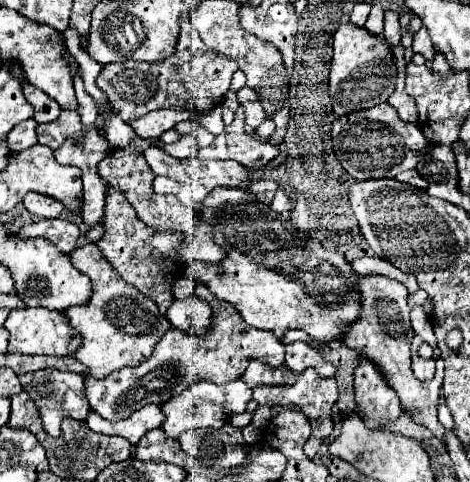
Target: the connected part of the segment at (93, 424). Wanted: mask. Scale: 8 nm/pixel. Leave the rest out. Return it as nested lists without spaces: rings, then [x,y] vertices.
[[[147,405],[147,409],[139,409],[129,419],[123,419],[123,421],[117,421],[117,423],[105,421],[97,413],[89,413],[87,425],[95,433],[119,435],[119,437],[125,437],[131,445],[137,445],[139,439],[147,431],[161,427],[163,425],[163,419],[165,419],[165,415],[161,413],[161,407],[159,405]]]

